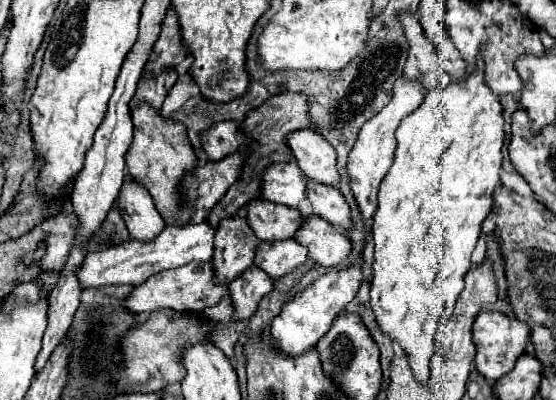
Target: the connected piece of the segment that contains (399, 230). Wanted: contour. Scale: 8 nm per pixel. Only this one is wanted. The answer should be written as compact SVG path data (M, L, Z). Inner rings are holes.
M478 60L476 68L472 74L466 76L466 80L462 82L452 82L446 88L438 88L428 92L428 96L424 98L424 102L420 104L418 110L414 110L410 116L406 116L406 120L402 120L402 124L396 130L396 152L394 152L394 162L388 170L388 174L384 176L382 184L380 184L380 194L378 194L378 210L374 214L374 224L372 224L372 240L374 240L374 260L372 260L372 280L370 280L370 306L376 318L376 324L380 328L380 332L384 336L388 336L392 342L398 342L404 350L404 354L410 360L410 368L414 372L414 378L418 380L418 384L428 380L430 368L428 368L428 360L434 354L434 334L438 330L440 324L446 324L448 318L452 316L454 304L460 296L460 292L464 290L464 276L470 268L470 256L472 250L476 248L480 230L482 230L482 222L484 218L490 214L492 210L492 192L502 184L500 182L500 170L502 170L502 144L504 144L504 120L502 120L502 106L500 106L500 98L490 92L490 88L484 82L484 62Z

